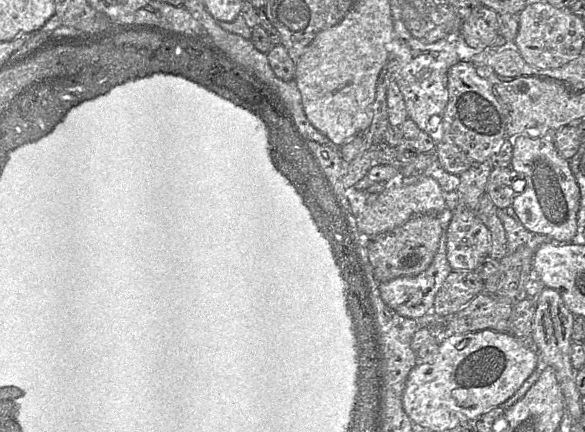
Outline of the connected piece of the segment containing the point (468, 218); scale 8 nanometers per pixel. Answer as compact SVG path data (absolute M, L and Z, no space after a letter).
M458 206L447 229L447 259L454 271L473 271L490 252L490 232L476 211Z

